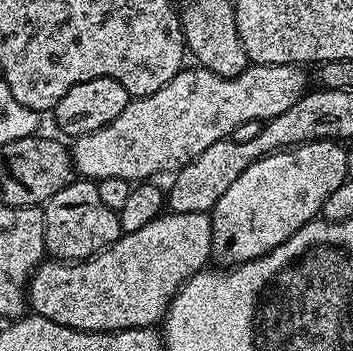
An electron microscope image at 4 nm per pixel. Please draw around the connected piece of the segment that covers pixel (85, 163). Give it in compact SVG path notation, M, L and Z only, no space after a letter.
M252 64L234 78L222 78L199 66L188 66L162 90L149 96L129 99L126 110L102 130L94 130L71 141L72 167L83 179L99 182L106 178L122 178L129 182L148 182L159 172L175 173L192 159L198 158L214 142L231 137L242 122L261 120L267 122L289 110L309 91L308 76L299 64Z

